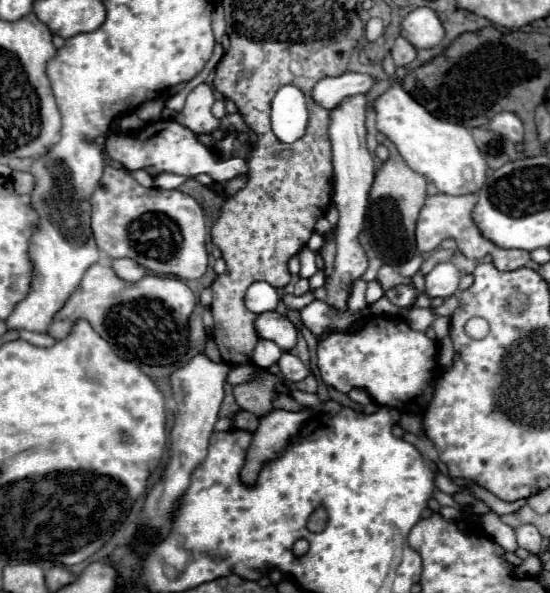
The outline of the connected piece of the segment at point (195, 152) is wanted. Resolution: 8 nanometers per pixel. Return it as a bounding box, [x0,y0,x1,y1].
[105,119,247,183]

